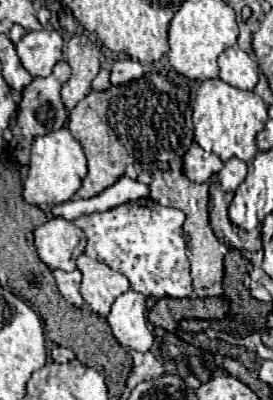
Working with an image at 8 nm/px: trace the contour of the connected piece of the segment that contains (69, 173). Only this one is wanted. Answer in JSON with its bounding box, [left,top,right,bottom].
[24,128,86,206]

